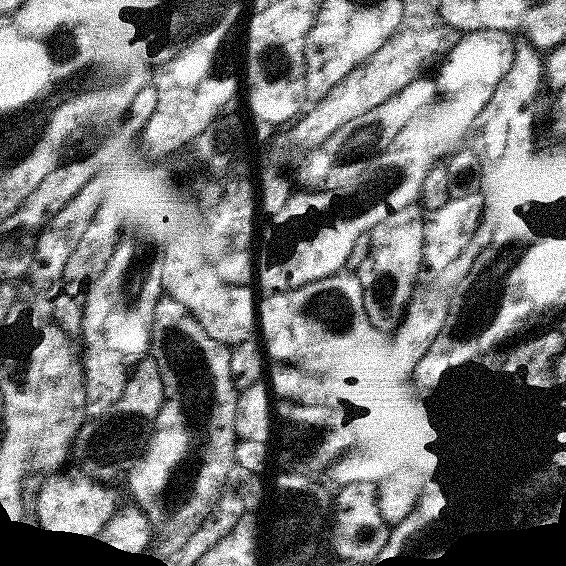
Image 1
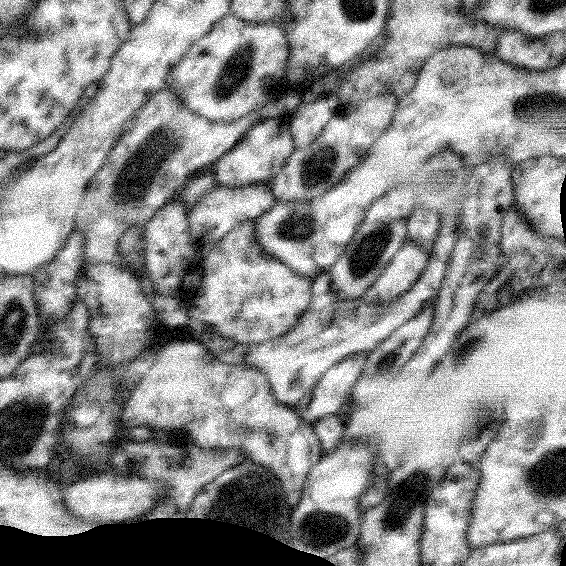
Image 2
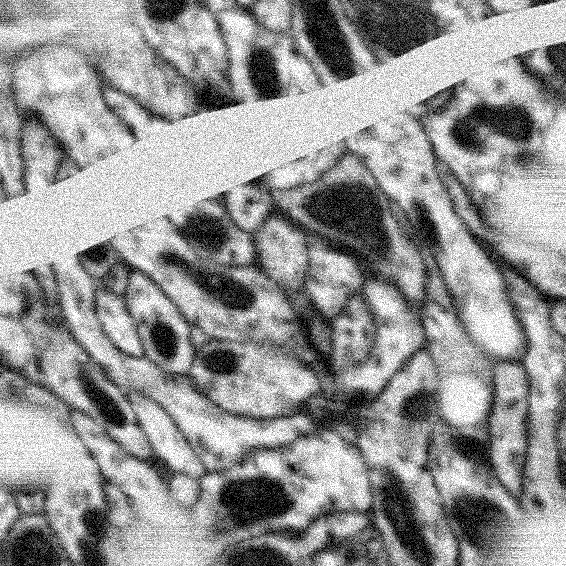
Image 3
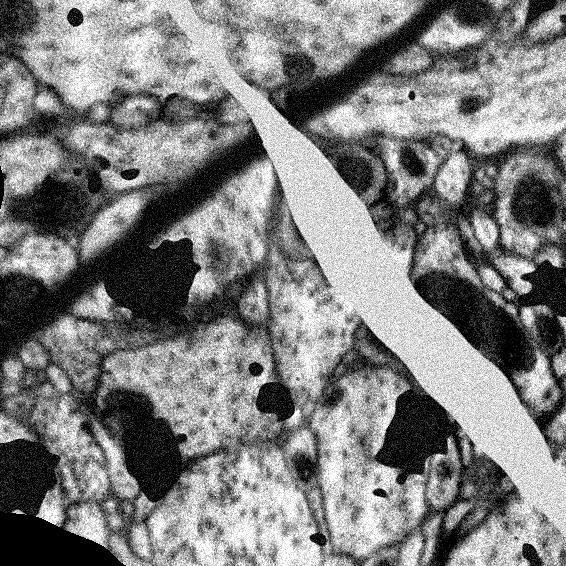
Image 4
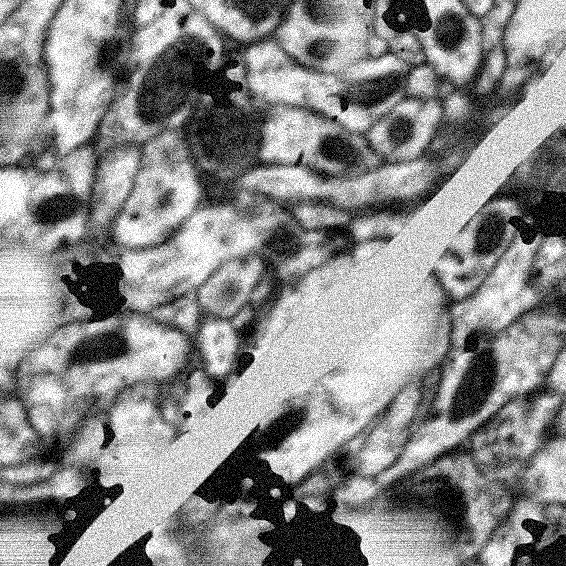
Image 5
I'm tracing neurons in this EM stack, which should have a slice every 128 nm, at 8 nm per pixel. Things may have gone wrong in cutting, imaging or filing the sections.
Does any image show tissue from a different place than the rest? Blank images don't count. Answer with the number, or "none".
4

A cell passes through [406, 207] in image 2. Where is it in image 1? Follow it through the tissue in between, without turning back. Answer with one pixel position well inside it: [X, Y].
[387, 277]

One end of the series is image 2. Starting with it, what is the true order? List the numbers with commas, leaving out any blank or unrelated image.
2, 3, 1, 5

